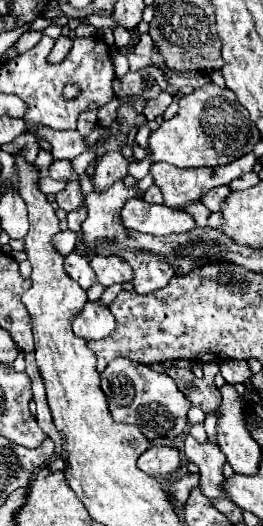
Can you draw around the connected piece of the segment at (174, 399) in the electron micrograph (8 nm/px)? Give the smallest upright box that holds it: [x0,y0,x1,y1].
[100,356,190,444]

